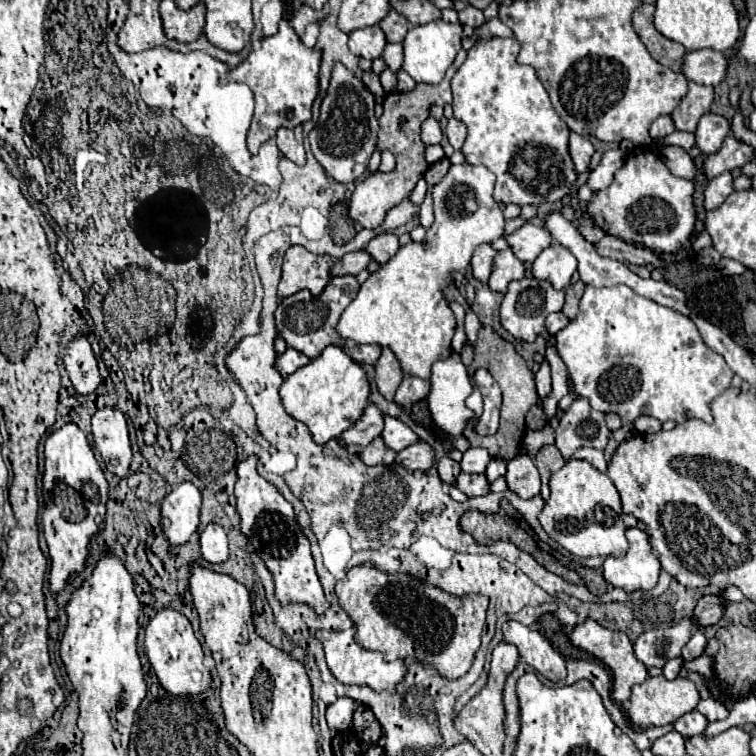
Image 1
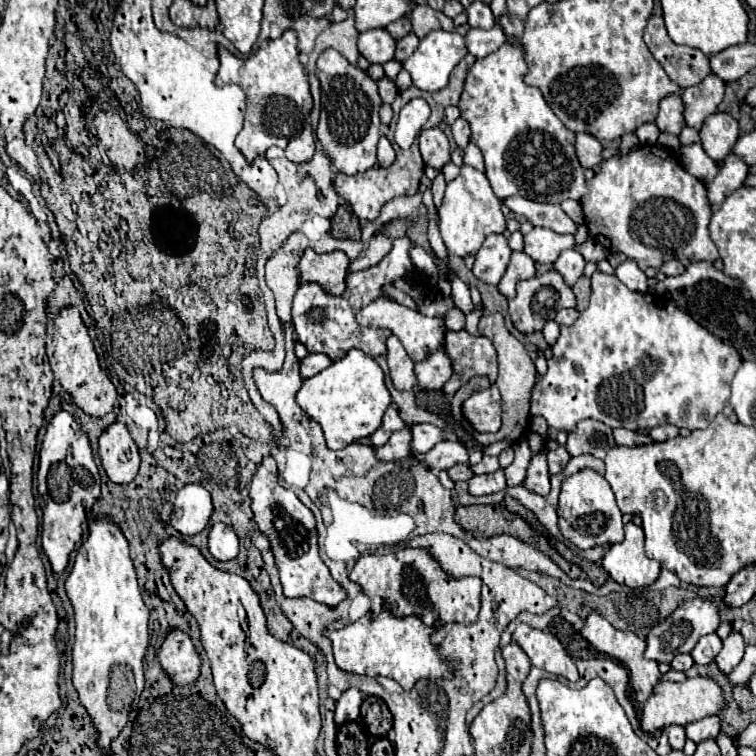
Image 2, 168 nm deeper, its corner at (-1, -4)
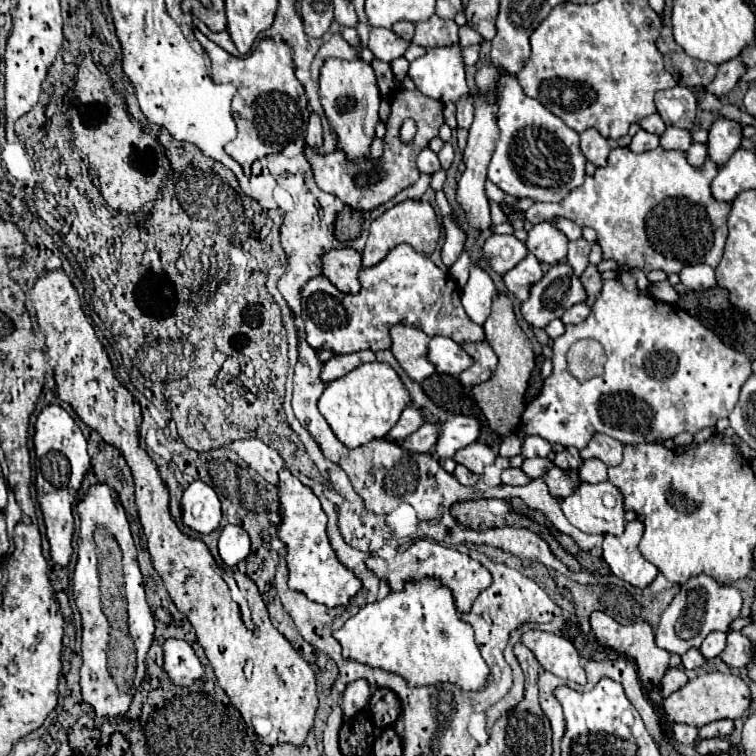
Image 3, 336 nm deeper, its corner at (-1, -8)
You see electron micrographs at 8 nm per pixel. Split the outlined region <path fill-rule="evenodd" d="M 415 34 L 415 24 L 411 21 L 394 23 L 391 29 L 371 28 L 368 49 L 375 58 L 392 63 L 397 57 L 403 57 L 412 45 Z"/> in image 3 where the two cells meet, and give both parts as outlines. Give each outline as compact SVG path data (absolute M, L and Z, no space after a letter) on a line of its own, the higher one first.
M399 21L392 25L391 30L399 35L399 37L403 37L403 39L412 42L415 34L415 24L411 23L411 21Z
M371 28L368 40L368 49L371 49L375 58L387 63L392 63L397 57L403 57L412 45L412 42L387 28Z

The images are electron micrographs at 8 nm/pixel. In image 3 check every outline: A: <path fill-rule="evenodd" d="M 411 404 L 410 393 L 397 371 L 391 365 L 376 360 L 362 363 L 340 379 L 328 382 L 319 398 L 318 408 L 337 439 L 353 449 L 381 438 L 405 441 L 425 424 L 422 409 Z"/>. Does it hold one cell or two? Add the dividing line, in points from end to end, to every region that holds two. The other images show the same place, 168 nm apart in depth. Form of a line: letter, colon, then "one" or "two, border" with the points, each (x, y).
A: two, border (410, 405), (402, 411), (386, 437)

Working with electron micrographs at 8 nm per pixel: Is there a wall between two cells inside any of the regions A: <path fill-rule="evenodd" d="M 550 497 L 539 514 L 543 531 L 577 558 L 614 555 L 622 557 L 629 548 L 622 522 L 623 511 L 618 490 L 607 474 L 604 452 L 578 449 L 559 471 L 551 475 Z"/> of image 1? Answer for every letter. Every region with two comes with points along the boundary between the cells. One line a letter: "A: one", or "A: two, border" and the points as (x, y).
A: two, border (571, 459), (587, 460), (602, 472), (606, 472)

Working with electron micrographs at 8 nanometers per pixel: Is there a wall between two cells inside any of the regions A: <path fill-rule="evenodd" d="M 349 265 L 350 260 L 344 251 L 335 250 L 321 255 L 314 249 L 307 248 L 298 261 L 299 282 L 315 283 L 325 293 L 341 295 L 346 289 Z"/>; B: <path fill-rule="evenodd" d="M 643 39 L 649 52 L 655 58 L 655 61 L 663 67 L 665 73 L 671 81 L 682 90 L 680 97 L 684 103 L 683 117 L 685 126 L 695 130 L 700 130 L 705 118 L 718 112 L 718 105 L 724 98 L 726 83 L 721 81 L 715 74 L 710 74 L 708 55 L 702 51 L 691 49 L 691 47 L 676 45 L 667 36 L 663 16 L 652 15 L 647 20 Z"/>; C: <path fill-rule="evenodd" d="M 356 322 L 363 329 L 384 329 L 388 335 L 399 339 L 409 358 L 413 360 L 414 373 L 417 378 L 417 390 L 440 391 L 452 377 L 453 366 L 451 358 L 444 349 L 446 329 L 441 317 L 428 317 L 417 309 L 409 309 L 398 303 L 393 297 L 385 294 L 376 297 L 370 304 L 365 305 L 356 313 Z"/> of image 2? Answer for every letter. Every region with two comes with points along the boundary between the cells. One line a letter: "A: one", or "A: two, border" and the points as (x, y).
A: one
B: two, border (710, 74), (707, 74), (697, 84), (692, 84), (682, 90)
C: two, border (443, 346), (429, 355), (415, 364)

